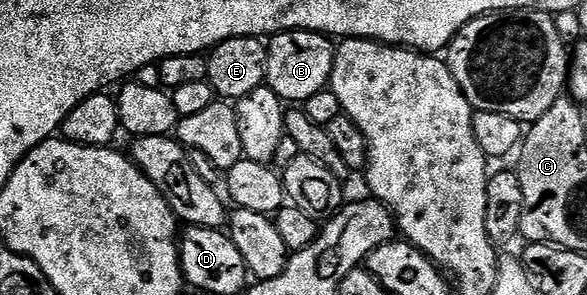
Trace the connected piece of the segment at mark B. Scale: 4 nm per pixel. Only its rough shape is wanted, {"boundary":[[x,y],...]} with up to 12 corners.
{"boundary":[[289,29],[269,38],[266,85],[286,103],[327,88],[335,42]]}

